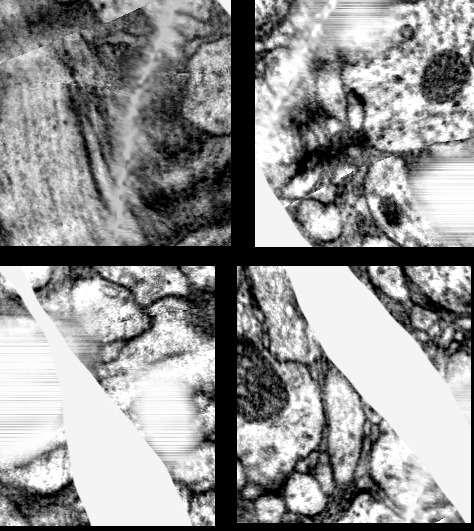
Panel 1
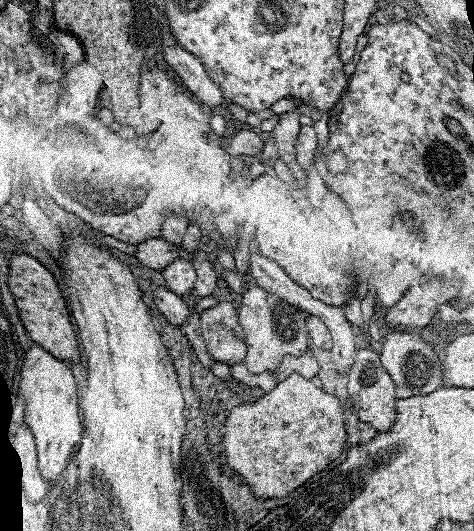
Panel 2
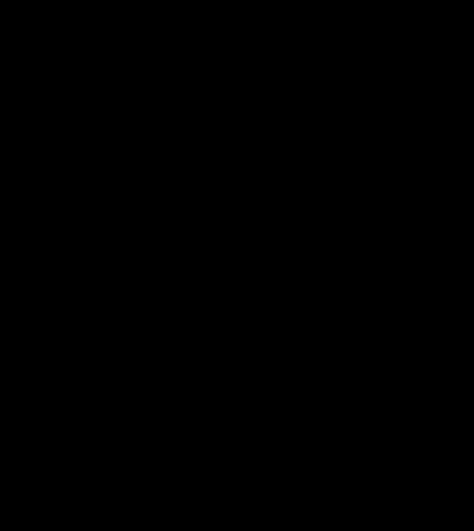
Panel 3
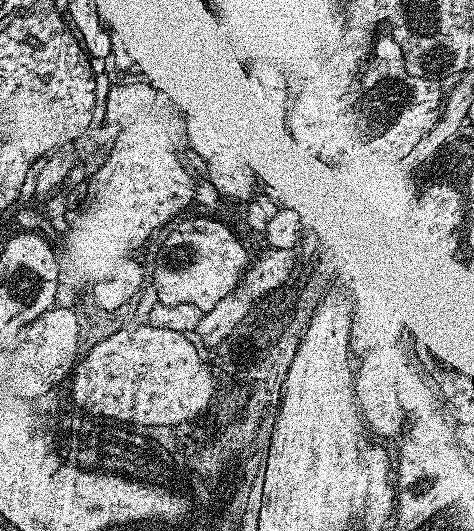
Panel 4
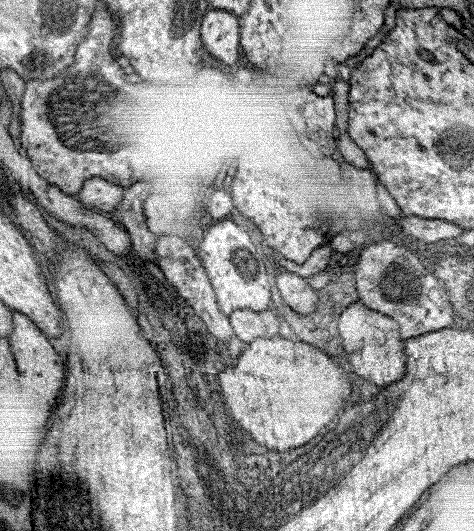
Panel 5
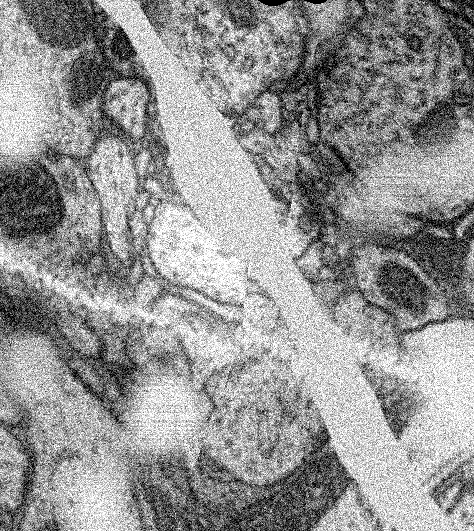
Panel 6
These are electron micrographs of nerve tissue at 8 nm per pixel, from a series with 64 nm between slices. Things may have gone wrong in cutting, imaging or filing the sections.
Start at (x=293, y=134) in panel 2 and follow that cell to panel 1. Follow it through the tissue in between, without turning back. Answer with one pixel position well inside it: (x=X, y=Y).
(x=302, y=11)

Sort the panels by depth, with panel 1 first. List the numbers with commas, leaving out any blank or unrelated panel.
1, 4, 5, 6, 2

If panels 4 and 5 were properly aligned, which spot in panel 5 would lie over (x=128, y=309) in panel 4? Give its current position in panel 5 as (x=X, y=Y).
(x=292, y=319)

